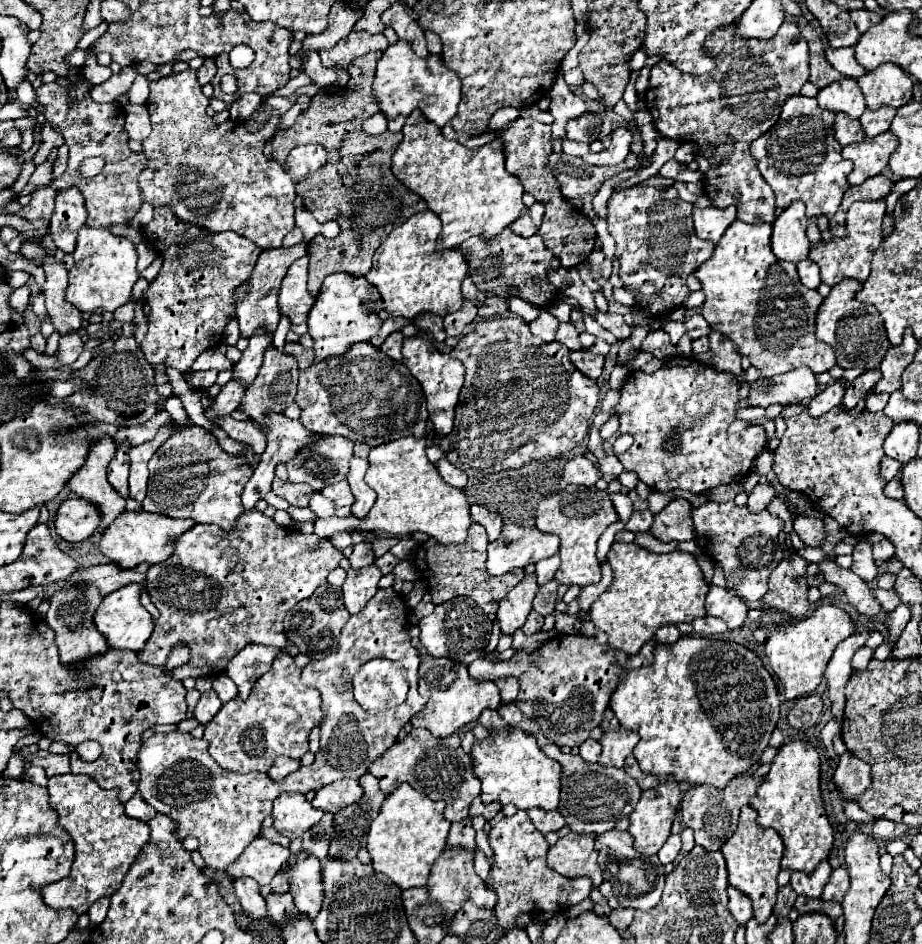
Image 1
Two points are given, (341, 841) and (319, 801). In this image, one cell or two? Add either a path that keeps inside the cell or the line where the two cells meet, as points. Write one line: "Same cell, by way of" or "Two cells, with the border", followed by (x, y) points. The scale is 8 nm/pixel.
Two cells, with the border (334, 815), (339, 814), (348, 806), (355, 805), (355, 803), (358, 803), (363, 798), (364, 789), (358, 781)

